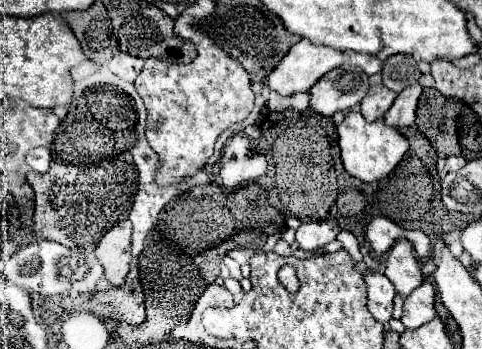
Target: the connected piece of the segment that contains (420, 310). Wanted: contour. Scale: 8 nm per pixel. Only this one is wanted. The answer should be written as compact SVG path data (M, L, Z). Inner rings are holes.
M424 278L424 282L406 298L404 302L404 314L402 314L402 324L410 330L430 322L436 316L434 310L434 286L430 280Z

